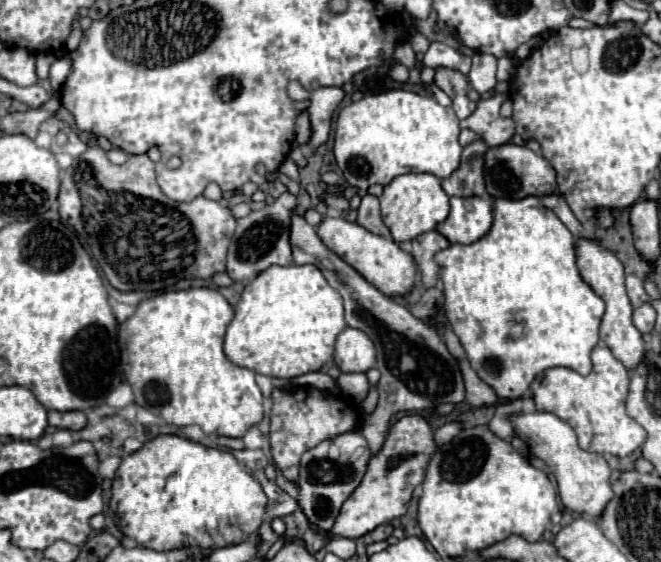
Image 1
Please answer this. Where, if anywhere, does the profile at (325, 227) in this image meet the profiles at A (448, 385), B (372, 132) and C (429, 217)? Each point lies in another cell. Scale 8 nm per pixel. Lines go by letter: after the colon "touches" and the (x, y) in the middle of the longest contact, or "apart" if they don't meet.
A: touches (349, 265)
B: apart
C: touches (394, 240)

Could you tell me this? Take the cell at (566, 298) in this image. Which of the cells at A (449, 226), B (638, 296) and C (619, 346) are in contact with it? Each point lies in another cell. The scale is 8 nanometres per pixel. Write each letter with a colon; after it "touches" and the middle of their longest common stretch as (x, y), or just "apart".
A: touches (483, 234)
B: apart
C: touches (591, 287)

